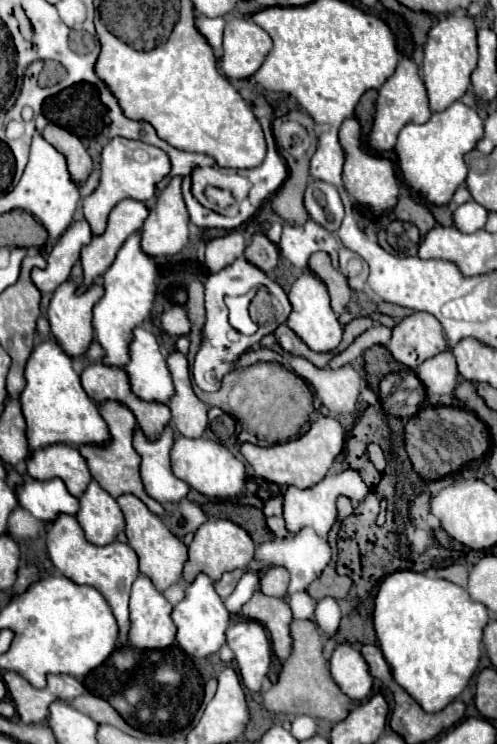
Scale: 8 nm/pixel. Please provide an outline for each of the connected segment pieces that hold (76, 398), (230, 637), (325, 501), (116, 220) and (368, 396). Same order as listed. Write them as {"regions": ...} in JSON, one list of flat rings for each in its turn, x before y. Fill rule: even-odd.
{"regions":[[[44,341,34,347,26,371,24,391,20,393,22,415,26,421,26,439,30,449,54,443,66,445,106,445,110,441,108,427,100,417,100,409,80,385,80,375,72,369,72,359,56,341]],[[238,621,226,631,226,643,234,651,244,685,256,693,264,687,270,667,270,641,256,621]],[[348,469,344,473,334,473,334,475,326,475,320,483,308,487,308,489,298,489,298,487,288,487,286,495,284,495,284,521,286,521,286,529,290,533,300,531,302,527,312,527,320,537,326,537,328,531,332,529,332,525,336,523,336,499,340,495,346,495,352,501,362,501,368,493,366,483,362,481,362,477,358,475,358,471]],[[124,199,124,201,120,201,120,203,110,211,106,231,104,231,102,235,98,235,98,237,92,237,90,245,86,245,86,247,82,249,82,253,80,253,80,263,82,263,84,279,82,279,80,287,76,289,76,293,84,293,90,285,94,285,94,283,106,273,106,269,112,265,112,261,114,261,118,249,124,245,124,241,126,241,132,233,136,233,136,231,142,229,142,223,144,223,146,217,148,217,146,205,144,205,142,201,134,201,134,199]],[[288,355,290,359,290,365,294,369,294,373,298,373,302,379,306,379,321,404,328,409,328,414,343,425,345,431,349,431,352,428,352,424,356,421,356,418,360,412,363,411,363,402,367,402,367,405,375,405,379,403,379,397,367,384,366,379,355,369,352,369,350,365,344,365,340,369,330,369,330,367,324,367,324,369,318,369,314,367,310,361,302,359,302,357,294,357,294,355]]]}

